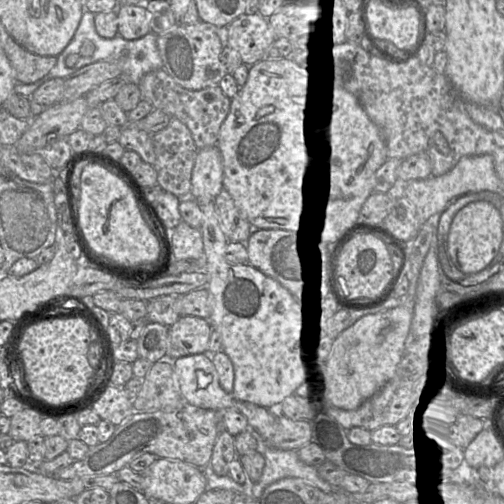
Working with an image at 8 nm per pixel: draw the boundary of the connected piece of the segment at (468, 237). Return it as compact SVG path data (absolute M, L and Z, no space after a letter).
M475 201L459 210L447 237L447 254L453 265L464 274L487 268L497 256L503 241L503 221L497 208L488 201Z

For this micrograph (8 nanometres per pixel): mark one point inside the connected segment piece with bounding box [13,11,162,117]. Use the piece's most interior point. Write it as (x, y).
(135, 58)

